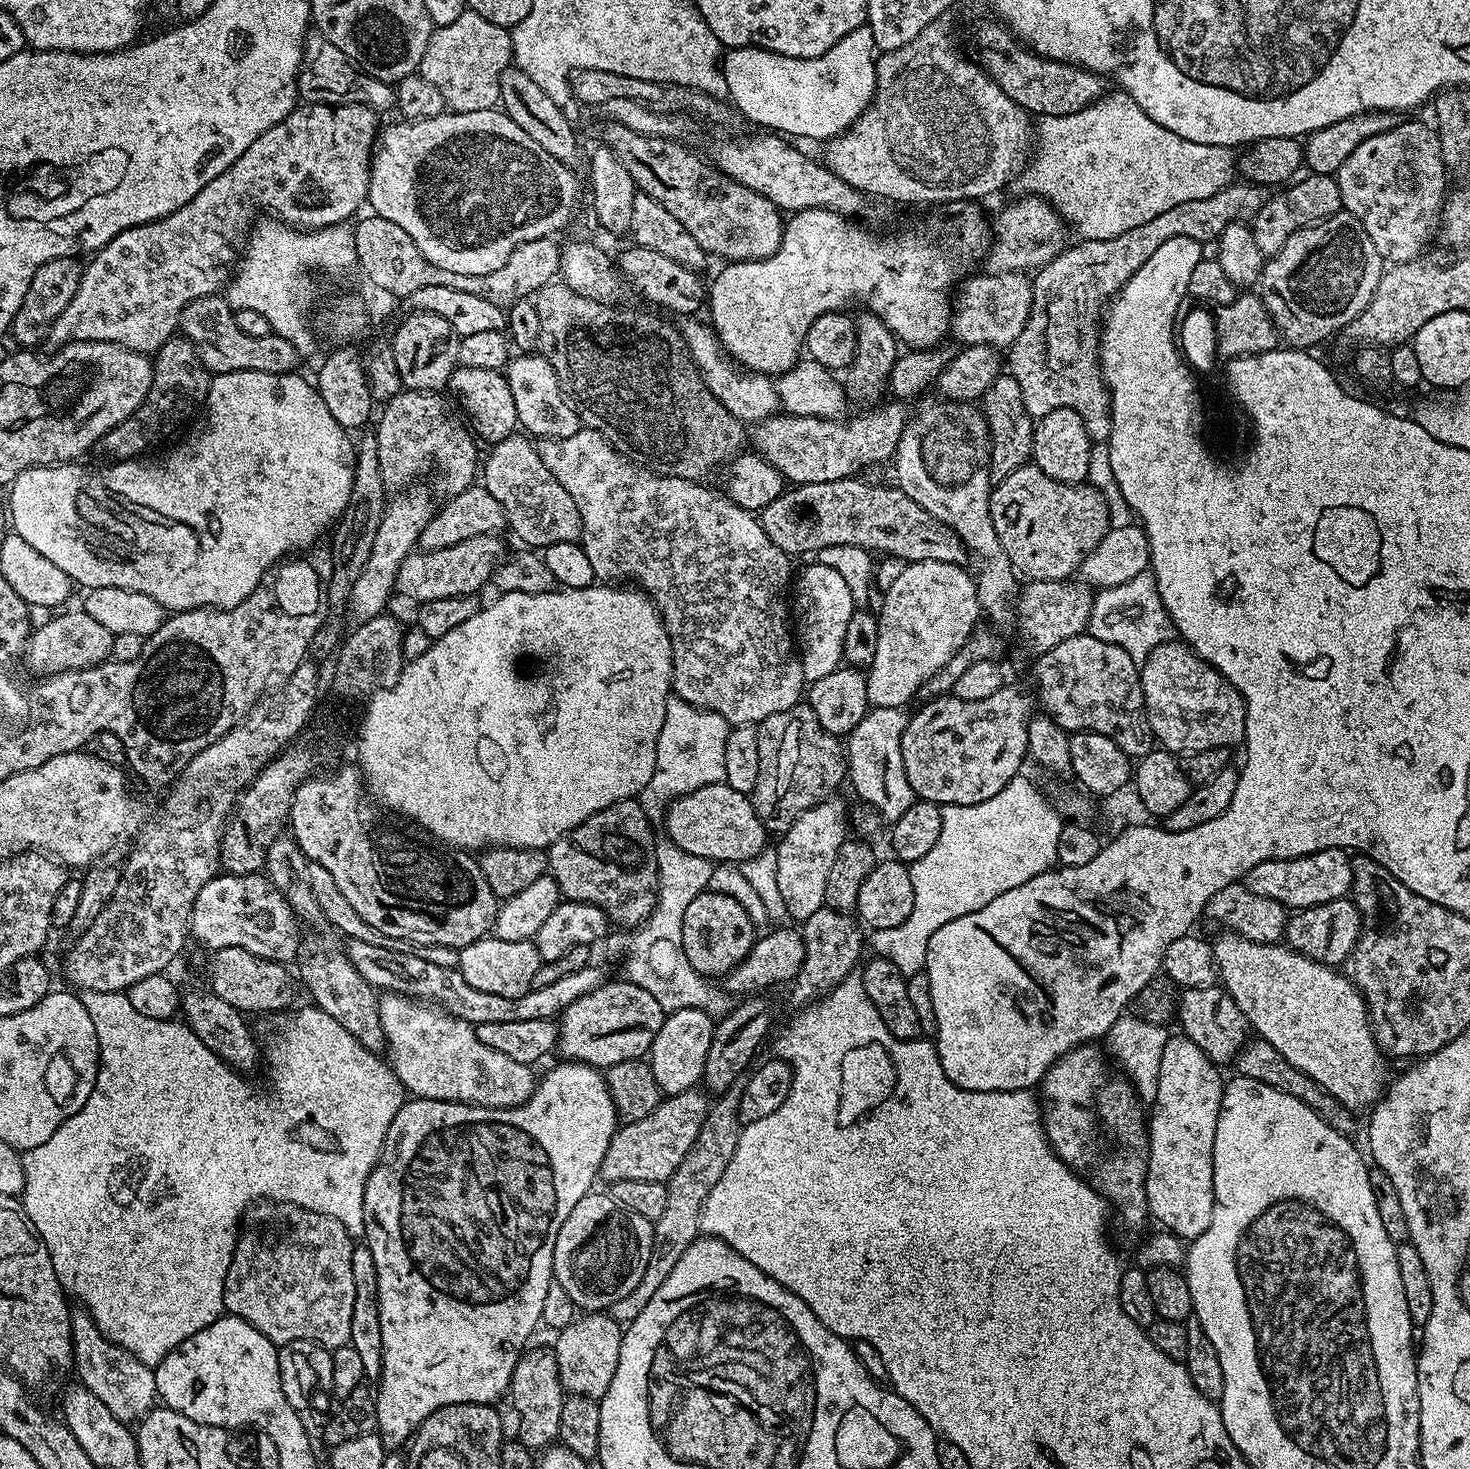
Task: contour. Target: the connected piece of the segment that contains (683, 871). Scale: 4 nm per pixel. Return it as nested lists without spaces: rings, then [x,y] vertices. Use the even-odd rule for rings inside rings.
[[[661,839],[656,845],[656,857],[658,858],[658,870],[660,871],[660,891],[656,897],[656,908],[648,915],[647,921],[635,929],[631,934],[620,936],[616,940],[616,948],[624,952],[628,948],[628,957],[624,960],[623,975],[634,986],[642,986],[658,1002],[658,1006],[664,1008],[665,1013],[677,1012],[683,1008],[697,1008],[708,1016],[719,1018],[728,1015],[734,1007],[732,993],[724,991],[723,987],[716,988],[711,979],[705,978],[690,966],[690,958],[682,950],[682,918],[686,914],[684,908],[684,896],[690,890],[689,886],[706,886],[710,882],[710,874],[713,870],[713,861],[706,858],[698,858],[686,854],[673,840]]]

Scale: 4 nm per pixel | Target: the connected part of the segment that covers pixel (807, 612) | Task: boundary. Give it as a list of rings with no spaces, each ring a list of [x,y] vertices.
[[[813,562],[801,572],[799,569],[794,580],[794,595],[790,600],[790,616],[798,637],[798,655],[805,681],[826,678],[826,674],[841,667],[846,625],[850,623],[852,613],[857,611],[857,608],[845,579],[836,570],[819,562]]]

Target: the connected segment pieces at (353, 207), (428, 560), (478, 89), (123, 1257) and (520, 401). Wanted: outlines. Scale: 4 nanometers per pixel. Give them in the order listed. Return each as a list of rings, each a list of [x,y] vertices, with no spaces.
[[[361,104],[297,106],[282,122],[270,126],[266,134],[254,138],[254,143],[186,206],[152,224],[122,230],[122,234],[95,253],[89,259],[92,261],[84,264],[78,294],[70,298],[70,306],[54,322],[51,343],[63,346],[76,340],[97,340],[121,344],[135,352],[156,353],[170,337],[177,335],[180,315],[190,302],[217,295],[232,279],[246,234],[252,231],[258,216],[256,204],[269,208],[269,213],[289,228],[315,230],[351,221],[368,198],[374,145],[378,140],[376,116],[377,109]]]
[[[480,534],[478,538],[466,538],[466,542],[442,550],[414,550],[402,562],[402,570],[398,570],[396,592],[416,600],[417,605],[434,602],[434,598],[458,598],[479,593],[479,588],[491,581],[496,567],[506,559],[500,539],[499,535]]]
[[[466,10],[456,21],[450,22],[450,26],[442,26],[433,31],[430,42],[426,46],[426,54],[422,54],[418,72],[419,75],[426,78],[426,82],[434,82],[434,86],[438,86],[438,90],[442,90],[444,103],[451,111],[469,112],[470,110],[495,108],[501,103],[499,80],[512,63],[511,31],[494,22],[486,22],[486,18],[482,18],[482,14]]]
[[[83,990],[79,998],[90,1018],[94,1018],[94,1034],[98,1034],[100,1047],[100,1069],[94,1090],[90,1090],[90,1098],[86,1098],[86,1106],[82,1106],[78,1114],[66,1118],[66,1122],[62,1122],[62,1126],[58,1126],[58,1130],[54,1130],[54,1134],[42,1142],[42,1146],[27,1149],[21,1155],[20,1161],[24,1167],[22,1203],[37,1236],[46,1250],[50,1250],[54,1270],[65,1293],[72,1298],[77,1296],[85,1304],[81,1305],[103,1331],[105,1338],[134,1354],[138,1362],[155,1366],[163,1362],[166,1354],[186,1342],[186,1338],[198,1334],[198,1330],[206,1330],[206,1326],[225,1315],[226,1274],[230,1270],[232,1255],[242,1231],[242,1221],[257,1202],[302,1206],[306,1210],[338,1218],[338,1222],[346,1226],[349,1236],[363,1237],[366,1182],[378,1162],[388,1127],[390,1122],[394,1122],[394,1114],[398,1114],[398,1110],[402,1110],[406,1103],[406,1089],[387,1059],[362,1046],[362,1042],[358,1042],[358,1038],[354,1038],[346,1026],[334,1022],[330,1014],[315,1006],[307,1006],[293,1016],[285,1015],[280,1032],[274,1033],[268,1041],[263,1041],[262,1056],[265,1061],[268,1059],[267,1096],[225,1060],[218,1058],[218,1054],[214,1054],[214,1050],[210,1050],[210,1046],[206,1046],[206,1042],[202,1042],[202,1038],[198,1038],[198,1034],[194,1034],[187,1023],[176,1018],[146,1018],[146,1014],[138,1014],[138,1010],[130,1006],[130,998],[124,992]]]
[[[516,354],[506,365],[506,377],[509,382],[511,397],[517,411],[519,427],[529,437],[540,440],[561,440],[578,434],[581,430],[580,416],[572,401],[564,394],[554,366],[545,356],[539,354]]]

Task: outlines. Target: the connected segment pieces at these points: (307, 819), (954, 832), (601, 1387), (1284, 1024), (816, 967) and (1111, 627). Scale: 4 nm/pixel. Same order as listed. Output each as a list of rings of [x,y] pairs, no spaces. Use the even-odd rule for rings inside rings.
[[[340,766],[327,774],[313,776],[305,784],[298,786],[298,790],[294,794],[290,817],[290,835],[303,850],[305,858],[313,864],[322,866],[332,875],[334,883],[338,885],[338,890],[342,890],[343,896],[348,899],[350,906],[354,906],[354,911],[358,913],[358,918],[362,918],[362,922],[366,922],[366,926],[374,926],[374,930],[378,930],[390,938],[398,938],[406,942],[425,944],[426,946],[450,946],[458,949],[470,946],[470,942],[483,940],[485,936],[493,931],[498,901],[494,890],[490,890],[490,882],[486,882],[486,878],[482,874],[479,859],[471,851],[445,846],[443,843],[437,842],[436,836],[430,834],[425,828],[406,826],[403,816],[385,808],[383,803],[374,802],[359,767],[344,767]]]
[[[1021,774],[1014,777],[1008,785],[1002,790],[998,790],[998,794],[994,794],[994,798],[986,798],[986,802],[978,802],[974,806],[958,806],[957,804],[946,804],[941,807],[942,814],[942,834],[938,834],[938,842],[934,842],[934,847],[926,853],[926,858],[918,858],[909,867],[910,882],[914,882],[914,910],[910,910],[910,918],[906,918],[906,922],[902,922],[898,926],[890,926],[889,928],[878,928],[871,933],[870,948],[873,948],[875,955],[882,960],[894,962],[894,966],[898,966],[902,970],[920,970],[923,969],[926,962],[926,950],[930,946],[930,938],[939,928],[946,926],[946,922],[954,922],[954,918],[962,918],[962,914],[974,914],[974,910],[982,910],[982,906],[990,906],[990,902],[994,902],[994,898],[998,898],[998,894],[1006,894],[1006,890],[1014,890],[1014,886],[1022,886],[1022,882],[1030,882],[1030,878],[1034,878],[1038,874],[1049,871],[1057,863],[1056,855],[1058,854],[1058,834],[1062,834],[1062,826],[1065,821],[1062,819],[1059,811],[1036,789],[1036,784],[1032,780],[1027,780],[1027,775]]]
[[[592,1310],[573,1320],[570,1326],[559,1329],[557,1336],[560,1337],[554,1343],[554,1351],[565,1393],[599,1401],[610,1386],[610,1378],[614,1378],[614,1370],[618,1370],[618,1354],[624,1337],[620,1321],[607,1311]]]
[[[1227,930],[1219,934],[1221,936],[1212,944],[1218,980],[1230,998],[1238,1002],[1238,1010],[1242,1010],[1247,1027],[1251,1031],[1253,1028],[1259,1039],[1270,1042],[1270,1046],[1290,1062],[1290,1066],[1298,1066],[1302,1074],[1314,1078],[1314,1082],[1326,1089],[1342,1107],[1371,1109],[1384,1095],[1390,1075],[1389,1061],[1372,1033],[1372,1020],[1368,1017],[1368,1003],[1364,1001],[1363,994],[1343,971],[1306,958],[1283,943],[1259,944]]]
[[[823,906],[816,913],[811,914],[810,918],[802,921],[806,962],[802,962],[802,970],[790,984],[792,1000],[800,1004],[796,1006],[813,1003],[857,971],[861,963],[860,951],[866,948],[866,936],[860,933],[859,927],[861,928],[861,925],[849,913],[839,912],[827,906]],[[856,963],[858,963],[857,968]]]
[[[1151,571],[1138,574],[1138,578],[1130,578],[1130,582],[1122,582],[1122,586],[1097,591],[1086,632],[1102,642],[1110,642],[1126,650],[1135,664],[1142,666],[1148,655],[1165,644],[1172,634],[1171,620],[1166,606],[1162,606],[1162,598]]]

